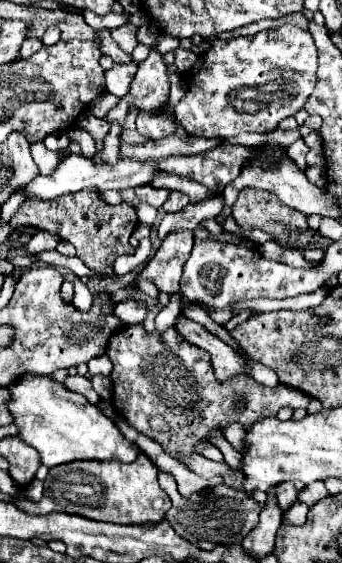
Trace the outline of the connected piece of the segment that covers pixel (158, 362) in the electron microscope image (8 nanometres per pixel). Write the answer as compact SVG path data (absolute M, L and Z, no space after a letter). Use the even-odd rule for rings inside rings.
M125 324L115 334L111 334L111 338L107 342L107 356L113 362L111 380L113 380L113 404L115 404L117 412L137 432L159 442L163 446L163 450L167 454L171 454L173 458L177 458L181 454L193 454L197 444L209 442L211 430L221 432L227 424L233 424L233 422L241 422L247 428L247 426L251 426L251 422L259 422L259 418L277 416L279 408L283 408L283 406L287 406L291 410L297 410L297 408L307 410L307 406L311 402L311 398L307 394L303 394L301 390L295 390L295 388L283 386L283 384L279 384L277 388L267 388L259 382L255 382L247 374L239 374L227 382L219 382L213 376L209 354L197 346L191 346L187 340L179 338L179 334L175 334L175 326L169 326L161 334L157 330L147 334L143 326L127 326ZM239 396L245 396L245 400L247 400L245 412L235 412L235 408L233 408L233 404Z

